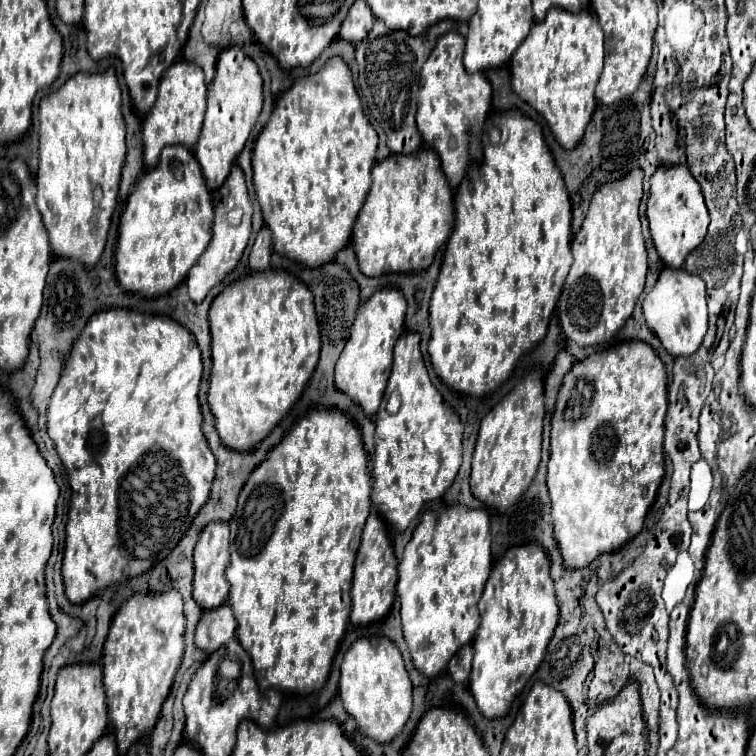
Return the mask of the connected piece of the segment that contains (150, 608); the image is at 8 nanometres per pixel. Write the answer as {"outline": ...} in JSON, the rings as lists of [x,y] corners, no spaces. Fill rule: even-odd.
{"outline":[[[176,590],[162,594],[134,594],[116,612],[104,644],[102,672],[108,716],[114,724],[118,750],[126,752],[136,740],[150,734],[162,702],[184,654],[182,596]]]}

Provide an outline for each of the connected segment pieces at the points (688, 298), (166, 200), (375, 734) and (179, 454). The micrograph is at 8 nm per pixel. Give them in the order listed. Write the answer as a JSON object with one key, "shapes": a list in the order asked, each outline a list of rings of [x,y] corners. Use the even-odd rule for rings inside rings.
{"shapes":[[[[664,268],[652,292],[642,302],[644,318],[650,330],[658,336],[662,346],[672,356],[690,356],[694,354],[708,330],[708,308],[706,308],[706,284],[686,270]]],[[[184,144],[164,146],[156,166],[146,168],[136,182],[122,212],[114,264],[120,286],[126,292],[138,292],[146,298],[170,292],[186,278],[186,272],[206,250],[212,238],[212,218],[212,196],[192,150]]],[[[386,636],[358,638],[344,654],[340,672],[338,692],[346,712],[356,718],[360,732],[382,744],[398,736],[412,712],[412,684],[398,646]]],[[[114,308],[106,312],[94,314],[84,330],[82,336],[74,342],[74,348],[68,354],[68,360],[64,364],[60,382],[50,398],[48,404],[48,436],[56,444],[56,452],[68,472],[68,482],[70,482],[70,512],[68,512],[68,524],[66,524],[66,550],[64,550],[64,562],[62,562],[62,576],[64,576],[64,586],[66,586],[66,596],[70,602],[80,604],[88,598],[92,598],[100,588],[106,588],[110,584],[134,578],[146,570],[150,570],[154,564],[158,564],[184,536],[184,532],[190,528],[194,514],[204,506],[210,494],[210,486],[214,480],[214,470],[216,470],[216,460],[214,454],[210,452],[206,444],[206,436],[202,432],[202,410],[198,404],[198,388],[200,388],[200,378],[202,378],[202,358],[198,344],[182,324],[178,324],[172,318],[166,316],[152,316],[152,314],[142,314],[142,312],[132,312],[126,308]],[[102,414],[102,432],[96,432],[90,428],[90,420]]]]}

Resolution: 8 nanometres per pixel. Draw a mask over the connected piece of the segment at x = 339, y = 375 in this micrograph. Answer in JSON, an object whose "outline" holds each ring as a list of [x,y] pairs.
{"outline":[[[386,286],[376,290],[358,306],[358,316],[350,328],[350,338],[336,364],[336,388],[358,402],[368,416],[372,416],[384,396],[384,388],[392,370],[392,350],[398,336],[404,332],[406,300],[400,290]]]}

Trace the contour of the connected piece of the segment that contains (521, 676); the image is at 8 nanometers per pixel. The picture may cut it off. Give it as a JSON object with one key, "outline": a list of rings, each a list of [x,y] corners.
{"outline":[[[538,542],[508,548],[492,566],[478,602],[480,626],[474,646],[470,692],[486,718],[504,716],[514,696],[540,666],[558,624],[558,604],[550,578],[550,560]]]}

